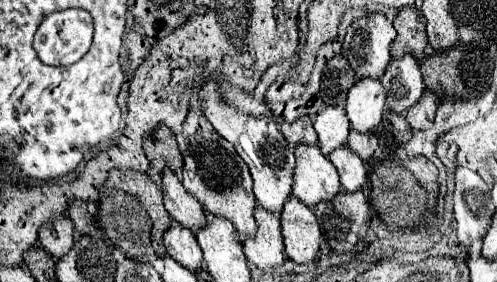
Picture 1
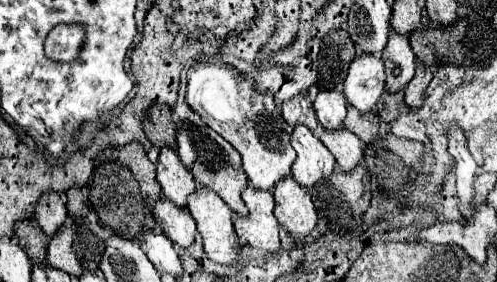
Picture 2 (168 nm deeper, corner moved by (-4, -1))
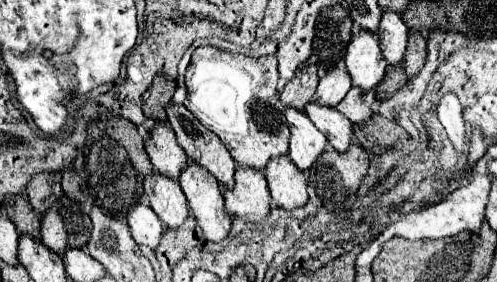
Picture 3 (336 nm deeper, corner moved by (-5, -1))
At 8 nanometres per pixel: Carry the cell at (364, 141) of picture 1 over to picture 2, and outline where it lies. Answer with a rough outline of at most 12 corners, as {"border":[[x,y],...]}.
{"border":[[349,105],[343,125],[367,145],[379,137],[375,113],[361,115]]}

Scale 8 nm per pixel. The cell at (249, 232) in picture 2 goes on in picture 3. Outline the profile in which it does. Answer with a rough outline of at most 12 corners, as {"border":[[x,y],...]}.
{"border":[[238,167],[224,191],[234,217],[264,221],[270,193],[262,169]]}

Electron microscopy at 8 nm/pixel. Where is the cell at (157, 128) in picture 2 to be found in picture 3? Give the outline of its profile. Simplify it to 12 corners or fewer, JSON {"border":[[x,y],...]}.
{"border":[[158,73],[142,97],[144,115],[166,121],[176,81]]}

